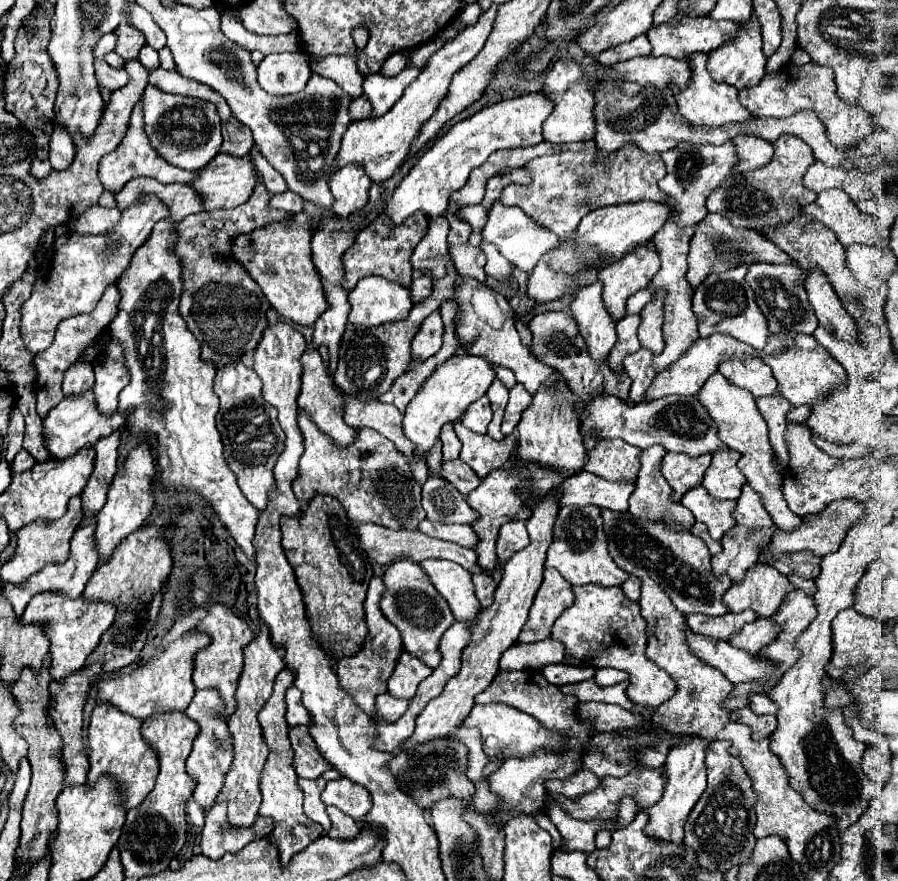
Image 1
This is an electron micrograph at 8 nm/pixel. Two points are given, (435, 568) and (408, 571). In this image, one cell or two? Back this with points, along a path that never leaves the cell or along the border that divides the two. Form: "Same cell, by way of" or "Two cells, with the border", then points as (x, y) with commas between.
Two cells, with the border (419, 564), (419, 567), (429, 577), (433, 587), (449, 604), (456, 620)

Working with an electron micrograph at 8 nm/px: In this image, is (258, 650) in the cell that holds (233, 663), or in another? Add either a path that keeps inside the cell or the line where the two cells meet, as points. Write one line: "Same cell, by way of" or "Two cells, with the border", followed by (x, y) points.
Two cells, with the border (226, 720), (234, 713), (234, 708), (236, 707), (234, 696), (238, 678), (243, 670), (245, 647), (252, 643), (256, 636)

